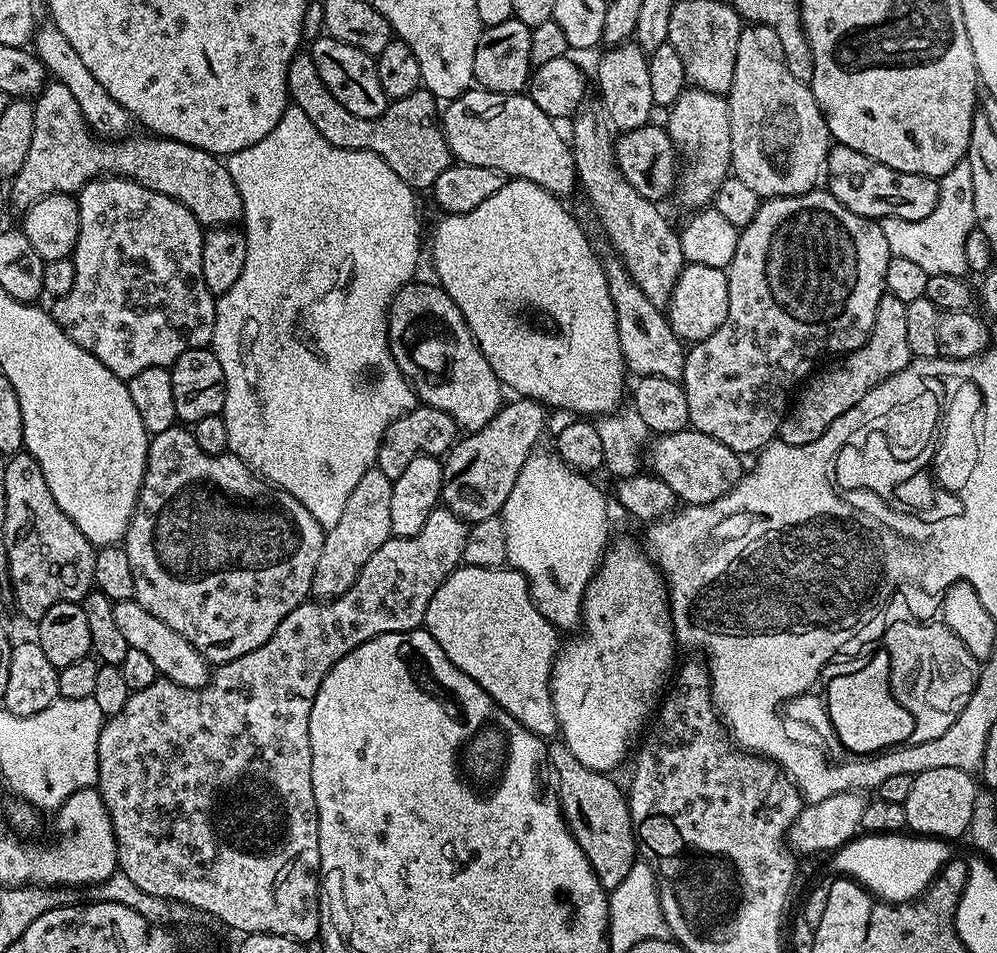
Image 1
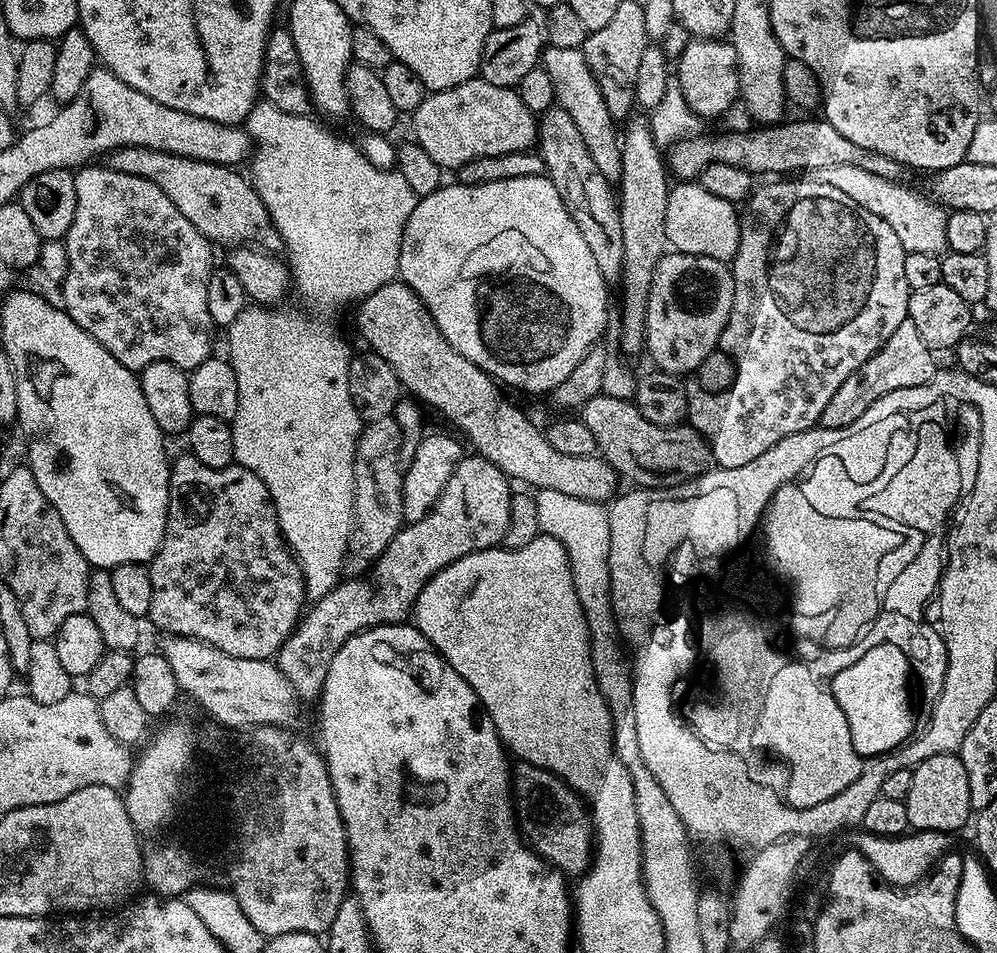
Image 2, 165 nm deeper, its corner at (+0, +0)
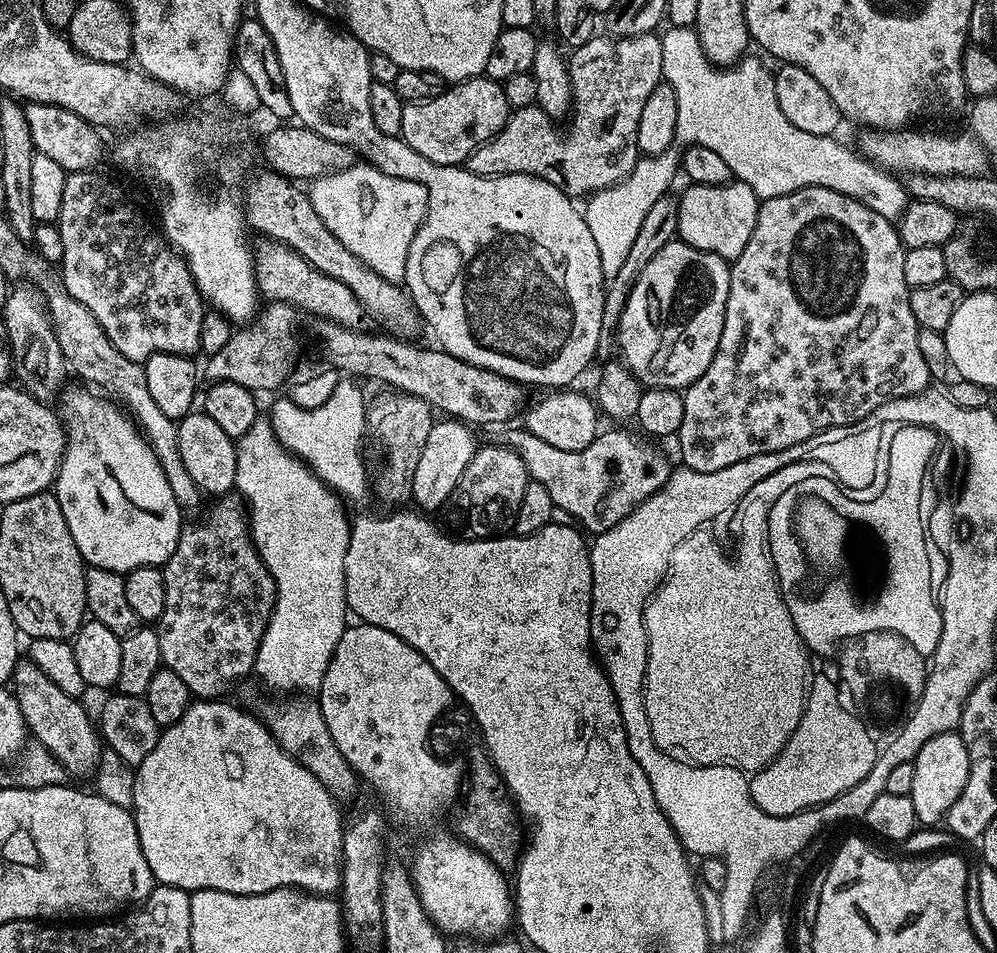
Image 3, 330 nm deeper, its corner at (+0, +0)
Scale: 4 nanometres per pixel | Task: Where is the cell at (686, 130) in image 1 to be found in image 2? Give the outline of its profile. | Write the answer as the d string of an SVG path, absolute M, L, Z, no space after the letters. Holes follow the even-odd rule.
M724 38L689 39L686 50L682 50L679 60L675 61L674 78L680 83L682 98L686 98L686 106L690 106L690 110L698 118L722 115L732 103L734 105L737 103L740 95L736 51L731 42Z

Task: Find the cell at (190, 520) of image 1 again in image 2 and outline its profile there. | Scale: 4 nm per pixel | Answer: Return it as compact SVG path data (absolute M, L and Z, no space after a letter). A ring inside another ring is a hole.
M183 454L171 461L168 470L168 513L166 514L166 526L164 527L164 537L160 543L160 549L152 555L151 561L148 564L148 573L150 574L150 610L147 614L147 619L152 620L152 624L156 628L161 628L161 633L170 636L189 636L195 640L205 640L210 646L214 646L218 650L222 650L226 654L234 654L234 658L254 658L255 660L272 660L276 653L286 642L286 638L292 633L293 628L296 627L298 619L302 614L302 607L304 600L306 601L306 593L304 591L304 579L300 570L300 564L297 563L292 551L288 549L288 544L284 540L284 535L280 532L280 523L276 517L276 507L272 504L270 498L270 490L266 490L266 486L262 482L262 478L258 478L258 474L254 474L250 470L246 470L241 464L232 463L225 468L211 468L210 466L202 466L202 462L198 462L198 458L194 458L190 454Z

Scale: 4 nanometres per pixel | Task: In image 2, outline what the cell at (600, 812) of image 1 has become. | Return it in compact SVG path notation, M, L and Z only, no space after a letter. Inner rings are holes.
M513 763L510 779L516 823L528 847L565 877L583 876L592 866L594 851L594 829L585 801L555 774L533 764Z

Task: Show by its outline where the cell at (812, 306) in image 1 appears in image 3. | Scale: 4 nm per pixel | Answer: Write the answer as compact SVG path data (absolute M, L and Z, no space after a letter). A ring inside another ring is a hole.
M810 186L763 201L754 234L750 234L750 242L746 242L746 250L742 250L742 254L738 254L738 258L730 264L730 294L726 298L726 318L718 350L710 366L706 366L706 374L702 374L702 378L698 378L682 392L686 414L682 414L678 441L680 456L684 459L681 460L683 467L698 470L702 474L714 474L714 470L726 470L726 466L734 466L734 462L746 462L746 458L754 458L758 454L790 450L790 446L798 446L831 428L860 424L862 418L878 410L878 406L888 400L917 396L920 392L929 391L932 372L920 349L922 329L916 323L914 310L910 310L910 290L902 270L905 251L893 221L882 218L882 214L874 214L874 210L862 206L862 202L829 188Z

